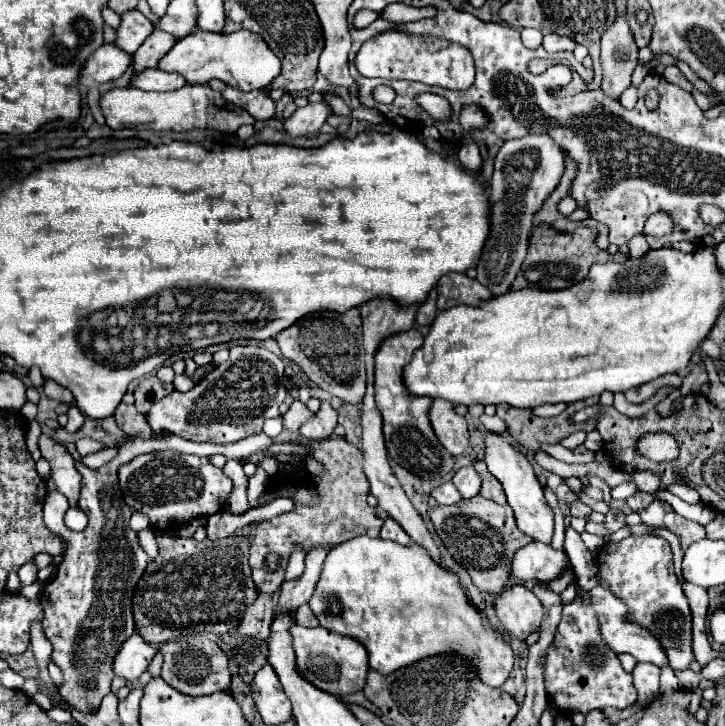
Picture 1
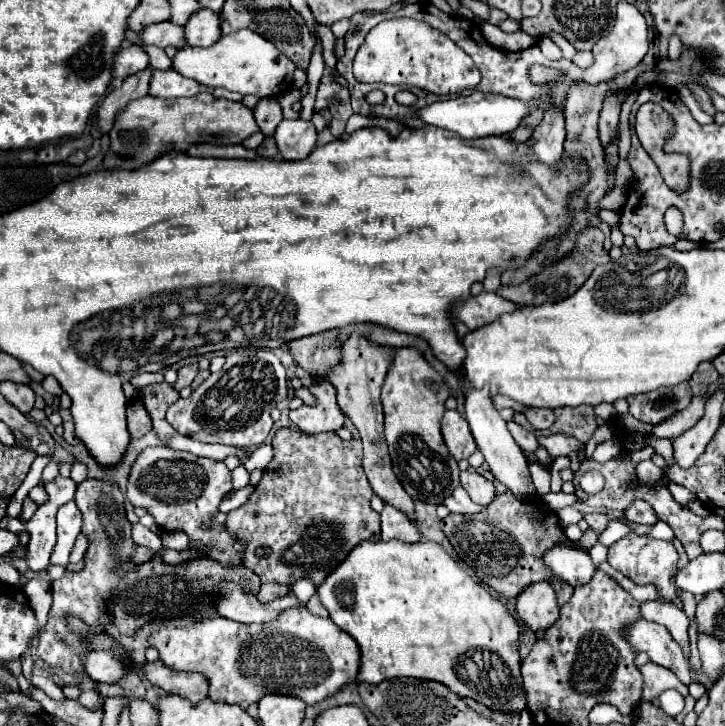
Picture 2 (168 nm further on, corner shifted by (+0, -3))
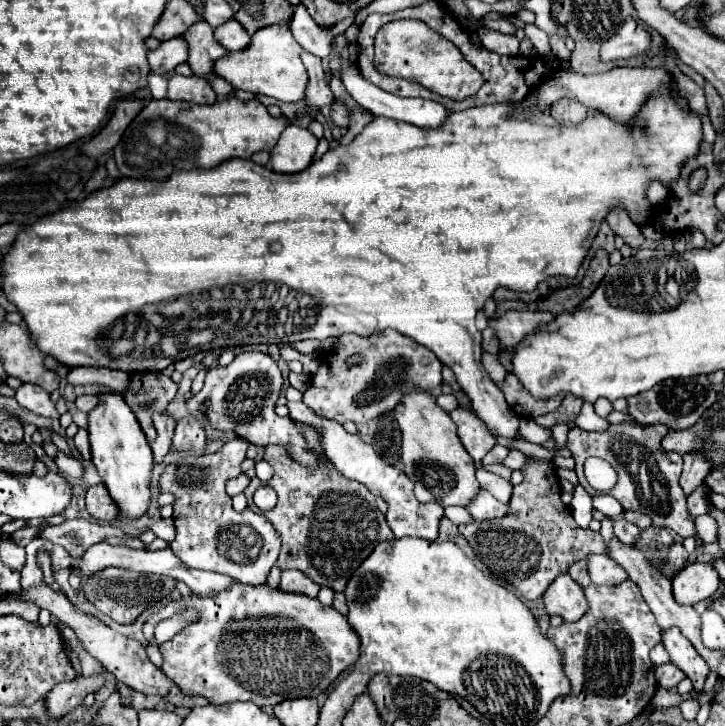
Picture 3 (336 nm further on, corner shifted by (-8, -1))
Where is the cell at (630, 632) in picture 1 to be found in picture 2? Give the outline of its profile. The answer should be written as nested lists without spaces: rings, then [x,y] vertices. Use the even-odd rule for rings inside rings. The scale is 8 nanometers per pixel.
[[[640,619],[624,627],[624,637],[636,651],[648,653],[652,663],[674,671],[684,685],[690,685],[690,663],[666,627]]]

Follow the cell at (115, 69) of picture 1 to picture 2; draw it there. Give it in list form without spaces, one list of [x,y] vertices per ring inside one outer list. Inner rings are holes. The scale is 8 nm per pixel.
[[[138,45],[126,47],[126,49],[118,51],[118,55],[114,57],[114,67],[112,67],[114,79],[122,81],[132,73],[144,71],[148,65],[150,65],[150,59],[148,59],[146,51],[142,51]]]

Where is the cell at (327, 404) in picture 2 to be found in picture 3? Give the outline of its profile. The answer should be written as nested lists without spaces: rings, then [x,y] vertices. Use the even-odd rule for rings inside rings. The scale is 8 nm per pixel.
[[[394,329],[360,337],[354,333],[342,335],[334,349],[320,359],[318,373],[310,379],[310,387],[304,391],[304,403],[320,417],[338,423],[366,423],[392,411],[404,393],[414,387],[436,389],[442,383],[442,363],[424,345],[400,335]],[[350,355],[362,355],[360,365],[346,365]]]

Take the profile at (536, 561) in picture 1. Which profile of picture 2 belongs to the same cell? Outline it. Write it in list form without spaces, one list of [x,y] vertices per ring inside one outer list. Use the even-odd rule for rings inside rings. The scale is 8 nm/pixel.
[[[564,545],[546,551],[544,563],[554,571],[554,575],[562,577],[574,587],[588,583],[588,579],[592,579],[592,575],[596,573],[596,565],[586,551]]]

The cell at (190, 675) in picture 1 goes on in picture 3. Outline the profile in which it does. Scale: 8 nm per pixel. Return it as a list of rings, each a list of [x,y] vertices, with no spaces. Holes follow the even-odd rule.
[[[40,585],[40,587],[24,589],[20,595],[26,601],[36,603],[40,609],[48,609],[56,619],[60,619],[64,625],[68,625],[76,633],[76,637],[84,645],[84,649],[94,659],[98,659],[118,681],[122,681],[124,685],[132,687],[134,691],[142,691],[146,695],[160,695],[160,697],[164,697],[166,701],[170,701],[170,703],[174,703],[178,707],[202,707],[202,705],[208,705],[208,699],[202,697],[202,695],[186,695],[186,693],[180,693],[180,687],[174,685],[174,681],[160,667],[156,667],[148,659],[146,649],[136,639],[124,637],[118,631],[110,629],[106,623],[102,623],[98,617],[80,611],[78,607],[74,607],[70,603],[70,599],[62,591],[52,591],[48,585]]]

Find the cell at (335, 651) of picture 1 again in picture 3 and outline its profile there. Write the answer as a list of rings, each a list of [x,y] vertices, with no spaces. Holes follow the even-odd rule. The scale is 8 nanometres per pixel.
[[[266,583],[264,585],[258,585],[258,587],[252,587],[252,585],[234,585],[232,589],[226,589],[224,593],[218,593],[216,597],[200,597],[200,595],[192,595],[190,599],[182,599],[182,601],[174,601],[170,605],[166,605],[164,609],[160,609],[158,613],[150,615],[148,621],[144,623],[144,637],[146,639],[154,639],[154,627],[162,621],[162,619],[168,619],[172,617],[172,613],[182,613],[186,611],[188,607],[196,609],[198,611],[198,621],[194,623],[188,623],[180,633],[176,633],[170,641],[166,643],[160,643],[158,649],[164,657],[164,663],[162,663],[162,669],[164,673],[168,673],[168,677],[172,677],[172,681],[176,681],[176,685],[180,685],[180,689],[184,693],[192,693],[192,695],[204,695],[210,703],[232,703],[232,701],[252,701],[256,703],[258,707],[266,707],[266,705],[278,705],[280,701],[286,701],[286,699],[298,699],[298,697],[318,697],[322,691],[326,691],[326,687],[348,667],[352,667],[360,655],[360,637],[356,635],[356,631],[352,629],[352,625],[348,623],[348,619],[344,615],[340,615],[336,609],[332,607],[326,607],[326,605],[320,605],[320,601],[316,599],[310,599],[306,595],[296,595],[296,593],[280,593],[278,589],[270,589]]]

